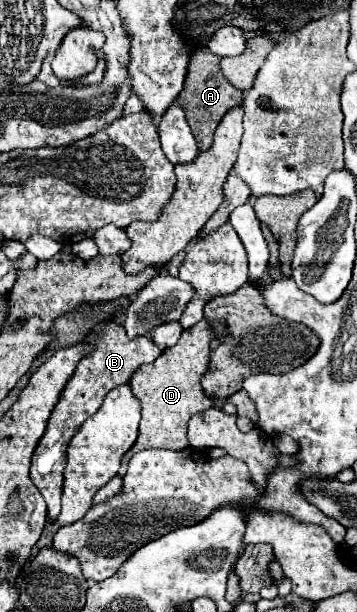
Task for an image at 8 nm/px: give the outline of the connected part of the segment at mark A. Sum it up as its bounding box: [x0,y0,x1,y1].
[179,48,243,152]

